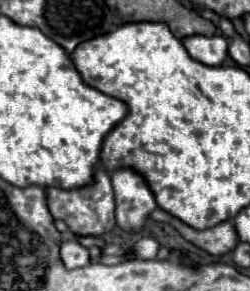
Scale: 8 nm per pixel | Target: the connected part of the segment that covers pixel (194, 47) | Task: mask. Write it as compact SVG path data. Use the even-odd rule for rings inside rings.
M219 34L215 36L189 36L183 40L185 50L191 58L207 66L221 66L227 56L227 40Z

